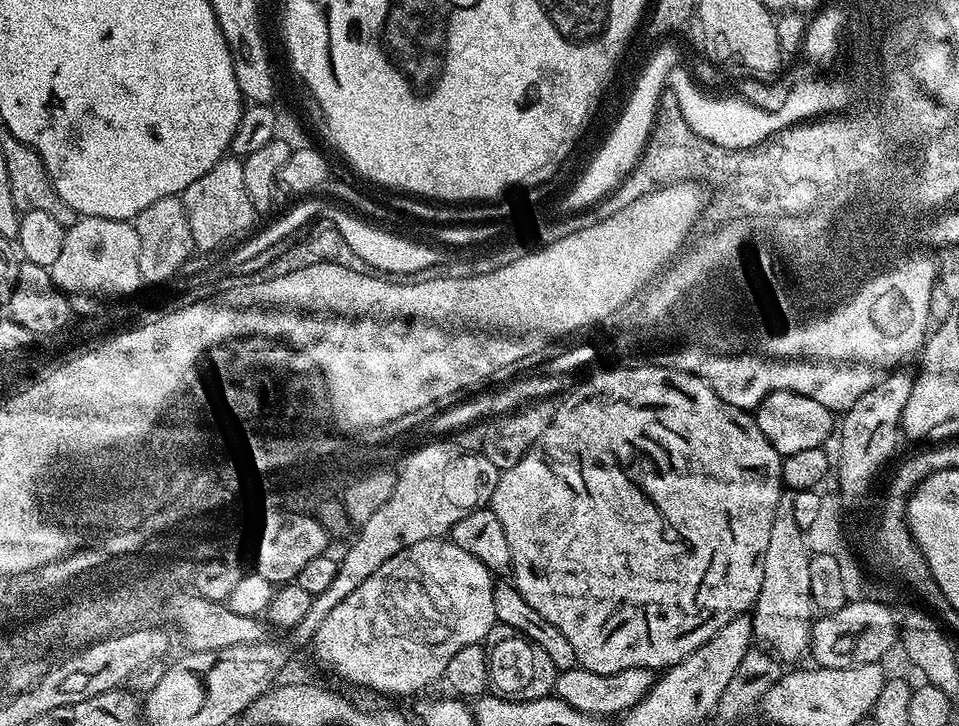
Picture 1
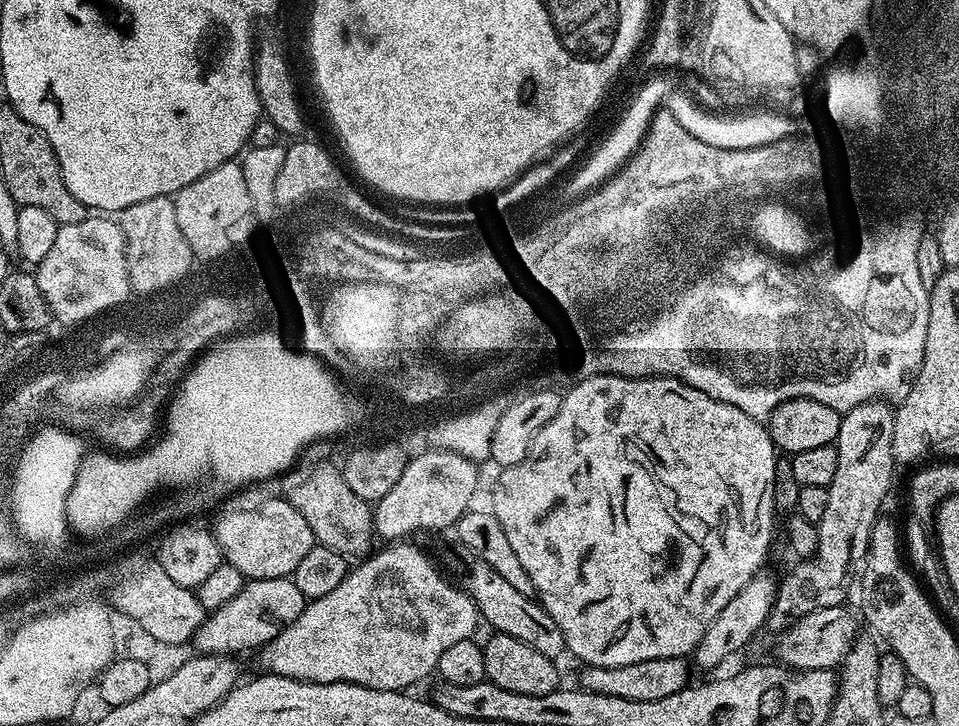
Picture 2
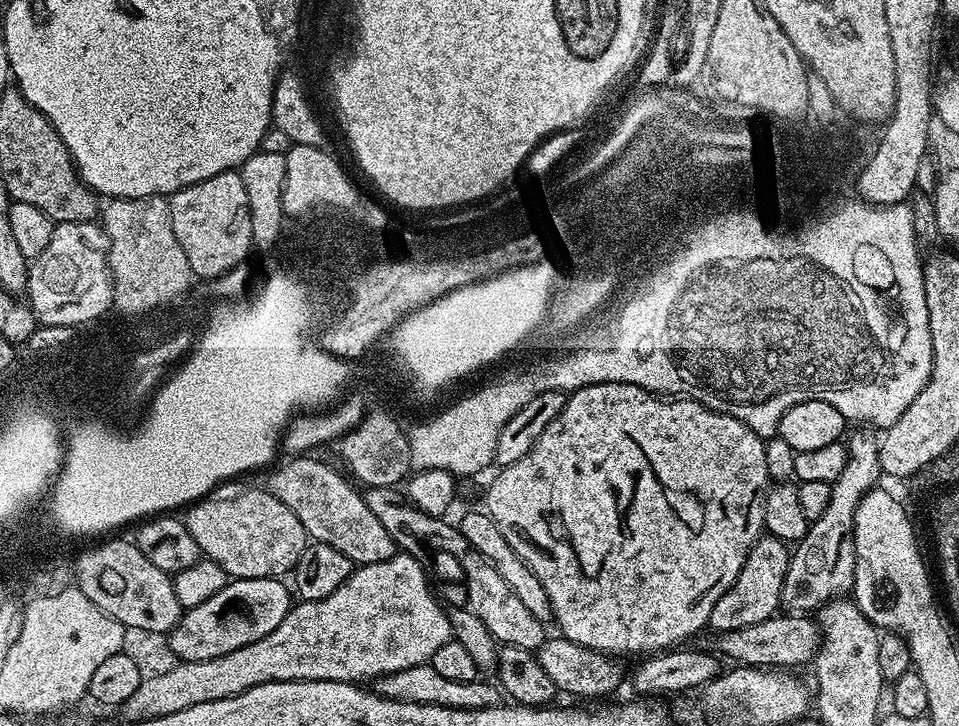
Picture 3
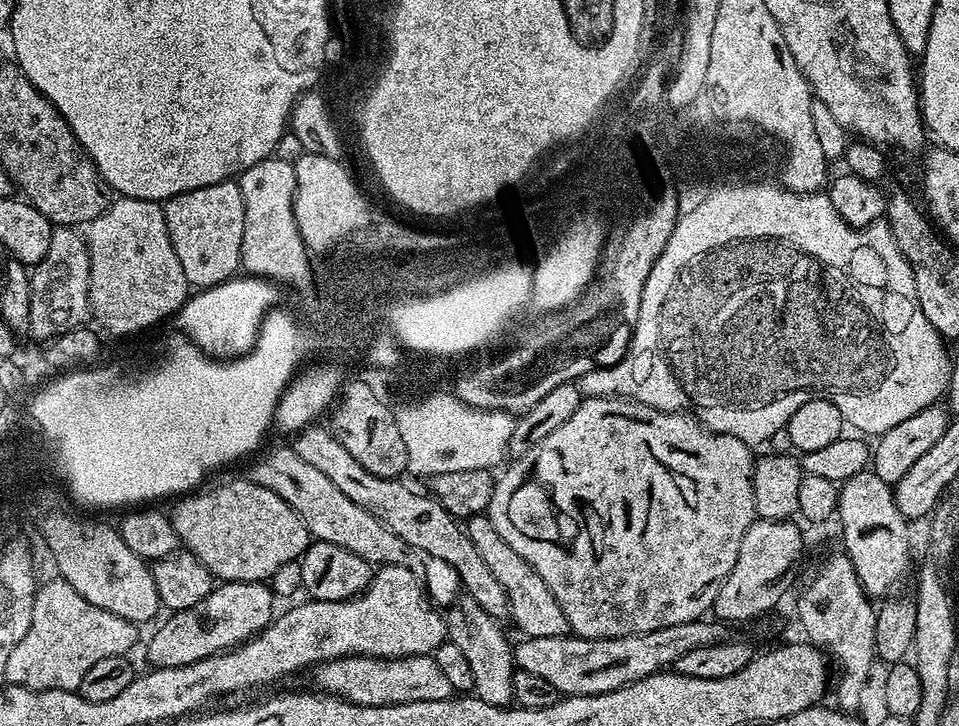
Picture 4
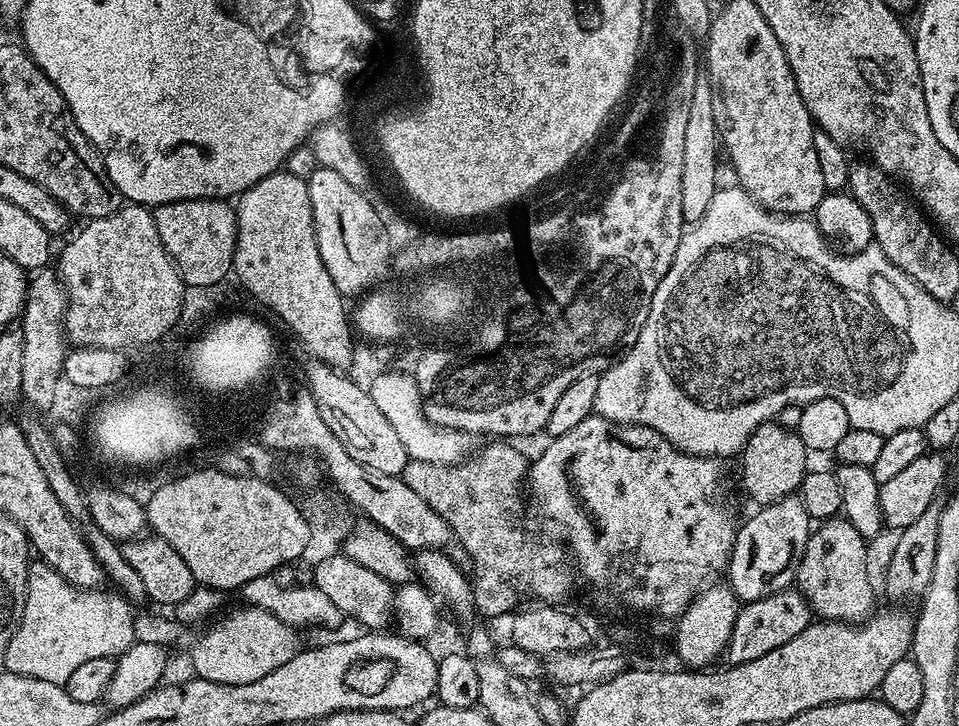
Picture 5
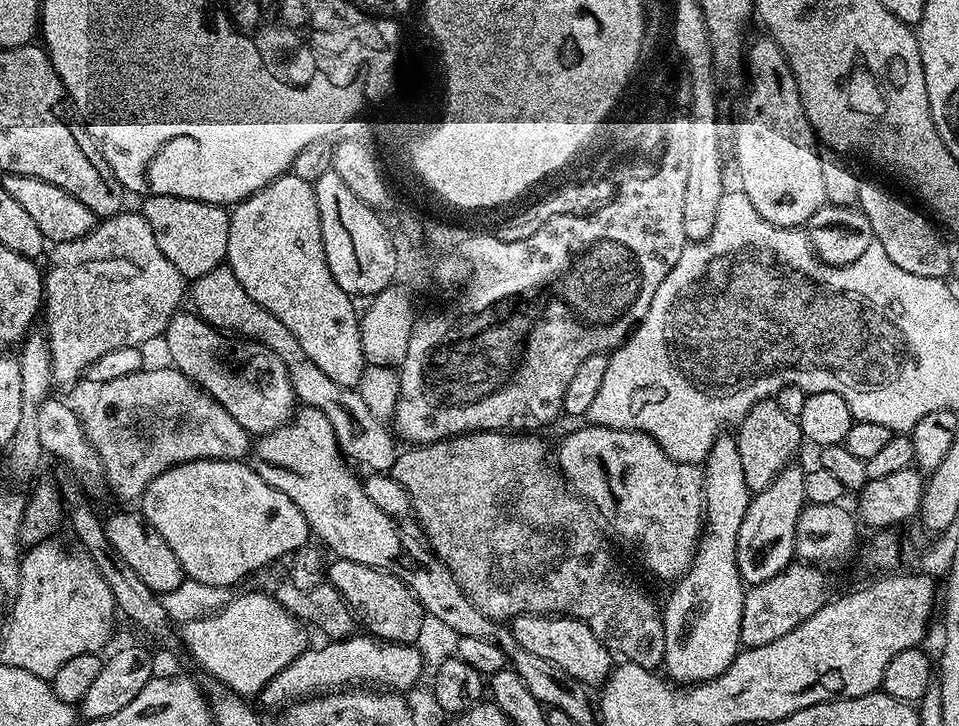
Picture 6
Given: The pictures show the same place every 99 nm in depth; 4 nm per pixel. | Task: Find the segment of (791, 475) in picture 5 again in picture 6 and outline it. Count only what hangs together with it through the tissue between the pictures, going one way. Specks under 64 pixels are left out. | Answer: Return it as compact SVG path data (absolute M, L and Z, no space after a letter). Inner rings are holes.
M774 398L754 404L750 414L740 421L735 437L746 486L753 494L766 490L770 482L774 482L774 478L778 478L778 474L782 474L782 470L797 459L800 444L805 443L799 419L782 410Z

